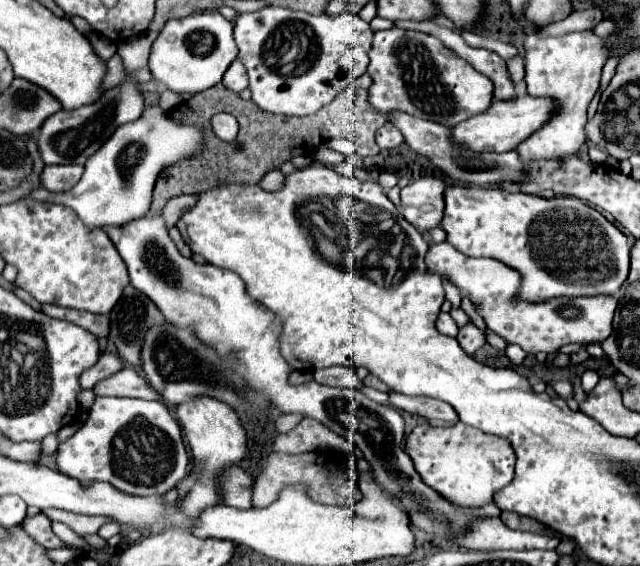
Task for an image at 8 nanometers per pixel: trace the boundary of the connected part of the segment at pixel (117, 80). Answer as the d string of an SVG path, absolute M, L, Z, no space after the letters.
M112 55L108 59L108 73L104 77L104 89L112 89L112 87L118 87L122 85L126 79L126 71L124 71L124 65L122 65L122 59L120 55Z

